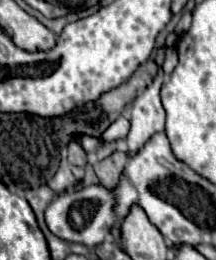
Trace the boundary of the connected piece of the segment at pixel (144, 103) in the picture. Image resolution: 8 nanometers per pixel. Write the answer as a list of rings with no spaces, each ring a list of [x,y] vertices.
[[[161,48],[157,52],[157,64],[159,64],[159,72],[153,78],[151,86],[147,86],[131,104],[131,130],[127,136],[127,146],[131,146],[131,154],[135,154],[135,150],[141,150],[147,140],[151,140],[153,134],[165,130],[165,110],[161,104],[161,86],[163,86],[163,78],[165,78],[163,70],[161,70],[161,62],[163,62],[163,54],[165,50]]]

